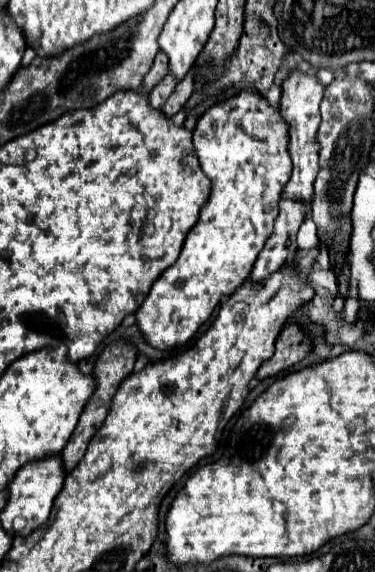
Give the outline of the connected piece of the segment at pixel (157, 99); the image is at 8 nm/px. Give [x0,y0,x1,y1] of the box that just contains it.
[148,74,176,110]

